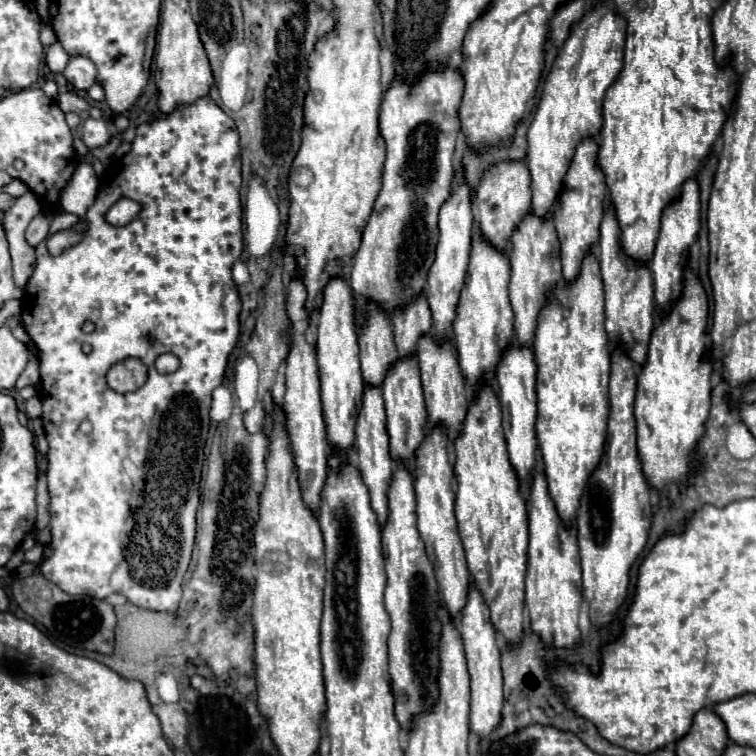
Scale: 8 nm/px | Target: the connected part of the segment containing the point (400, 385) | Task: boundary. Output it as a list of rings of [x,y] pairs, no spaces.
[[[408,354],[398,358],[386,372],[384,384],[382,384],[384,404],[386,404],[386,424],[390,434],[390,454],[392,458],[402,458],[406,464],[412,464],[414,450],[420,446],[426,430],[426,404],[424,404],[424,392],[422,392],[422,380],[420,380],[420,366],[416,354]]]

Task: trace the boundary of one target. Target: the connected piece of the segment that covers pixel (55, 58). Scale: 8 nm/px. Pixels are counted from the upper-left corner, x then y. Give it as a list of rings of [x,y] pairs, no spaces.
[[[58,42],[46,50],[46,64],[52,72],[64,72],[68,60],[70,60],[70,56],[62,50],[62,46]]]

